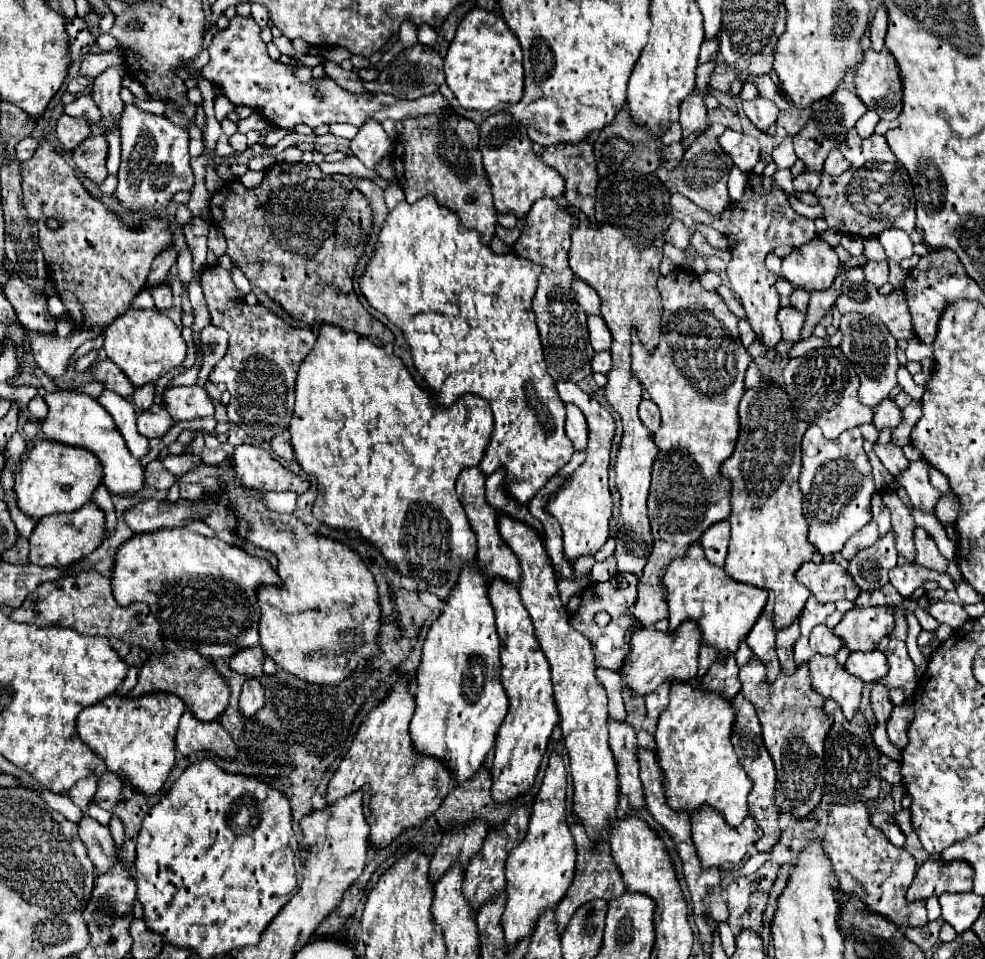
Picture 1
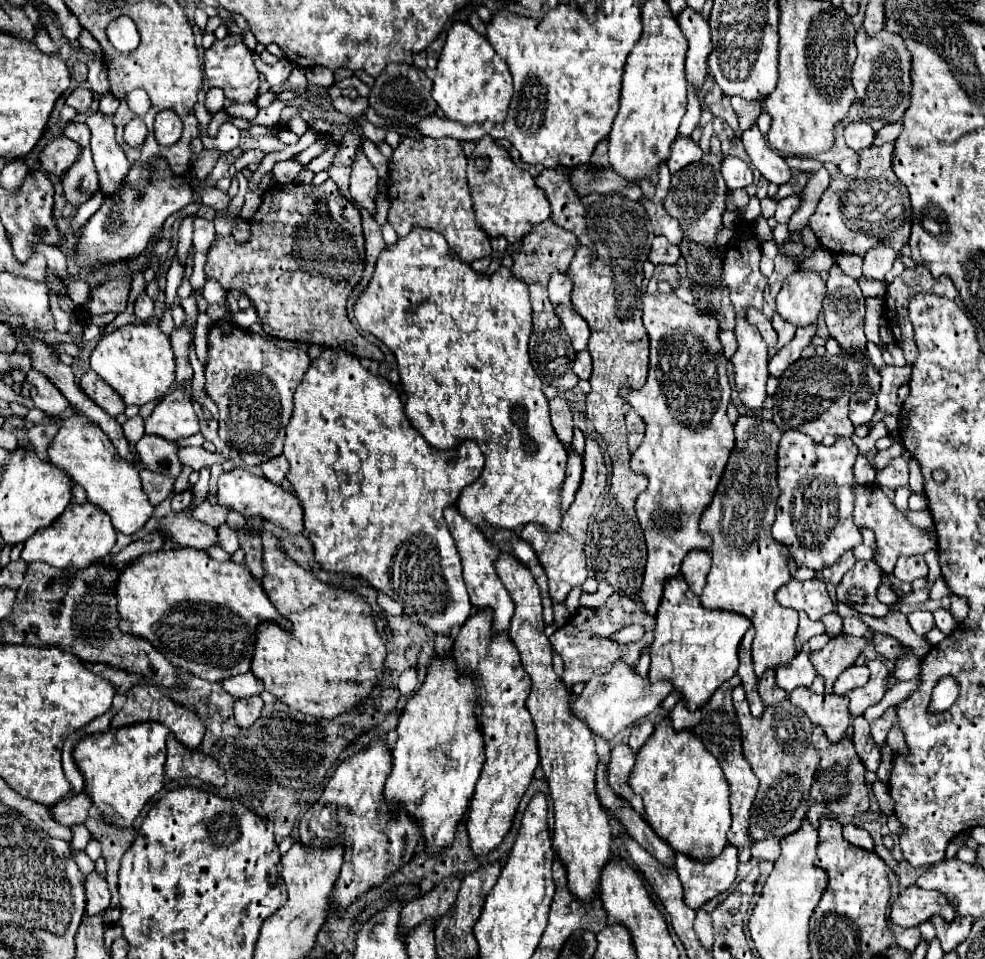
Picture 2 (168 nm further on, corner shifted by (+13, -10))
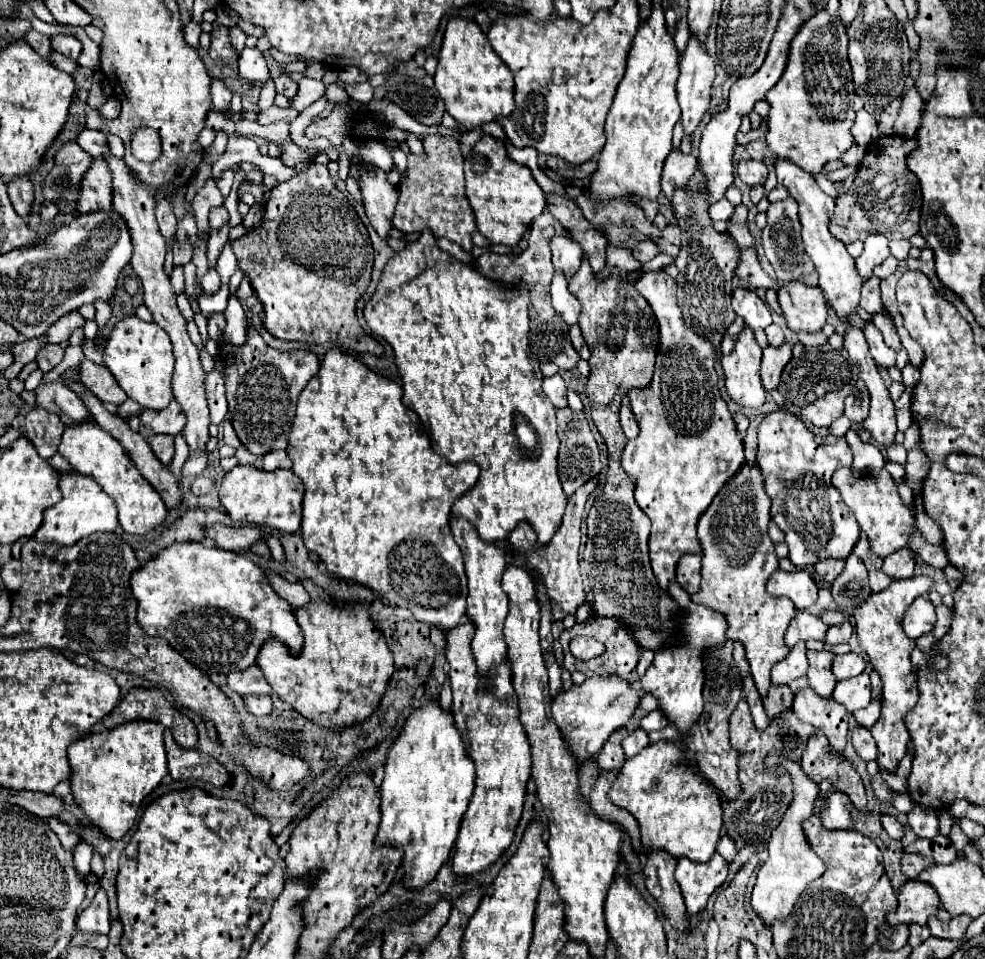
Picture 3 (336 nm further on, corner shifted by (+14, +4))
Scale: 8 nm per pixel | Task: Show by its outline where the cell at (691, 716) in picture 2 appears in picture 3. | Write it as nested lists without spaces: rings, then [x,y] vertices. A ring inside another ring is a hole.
[[[655,710],[655,712],[649,712],[649,714],[641,720],[639,726],[641,726],[645,732],[663,730],[665,726],[669,726],[669,718],[665,718],[663,714],[659,714],[659,710]]]

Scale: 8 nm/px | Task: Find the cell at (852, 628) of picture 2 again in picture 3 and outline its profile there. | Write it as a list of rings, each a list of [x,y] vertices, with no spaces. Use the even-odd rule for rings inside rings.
[[[845,620],[843,624],[829,626],[829,630],[825,634],[825,642],[829,642],[829,644],[841,644],[841,642],[847,642],[851,634],[853,634],[853,626],[851,626],[849,620]]]

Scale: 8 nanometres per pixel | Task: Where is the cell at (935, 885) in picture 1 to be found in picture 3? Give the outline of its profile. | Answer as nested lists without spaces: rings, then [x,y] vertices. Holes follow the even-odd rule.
[[[905,882],[901,886],[901,892],[897,894],[897,910],[895,920],[905,924],[927,924],[929,916],[937,916],[939,920],[949,920],[949,912],[941,908],[941,900],[937,898],[937,892],[927,882]]]

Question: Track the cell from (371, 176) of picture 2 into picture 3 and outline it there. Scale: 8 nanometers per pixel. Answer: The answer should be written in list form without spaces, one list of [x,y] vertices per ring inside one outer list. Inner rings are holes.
[[[359,170],[359,190],[363,196],[363,206],[371,226],[387,236],[391,228],[391,216],[397,204],[397,188],[387,182],[385,170]]]

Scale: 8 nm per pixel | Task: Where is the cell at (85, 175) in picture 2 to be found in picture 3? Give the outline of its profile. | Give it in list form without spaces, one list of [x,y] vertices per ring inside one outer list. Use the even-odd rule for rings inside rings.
[[[93,158],[93,166],[81,178],[81,194],[77,198],[77,208],[81,212],[93,210],[113,210],[111,200],[111,170],[101,158]]]

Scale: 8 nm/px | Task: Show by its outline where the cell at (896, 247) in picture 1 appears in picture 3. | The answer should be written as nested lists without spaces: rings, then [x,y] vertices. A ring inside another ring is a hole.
[[[871,234],[865,240],[863,254],[855,260],[857,262],[857,270],[859,270],[863,280],[867,280],[871,276],[871,270],[889,256],[889,246],[887,244],[889,244],[889,240],[885,236],[877,236],[877,234]]]

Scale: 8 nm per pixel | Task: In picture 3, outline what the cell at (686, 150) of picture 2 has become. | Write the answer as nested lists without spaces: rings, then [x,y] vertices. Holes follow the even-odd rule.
[[[673,148],[673,152],[669,154],[669,158],[665,160],[663,166],[663,178],[661,178],[661,186],[667,198],[673,196],[673,190],[681,184],[687,184],[689,176],[695,172],[697,168],[697,158],[691,154],[683,154],[681,148]]]

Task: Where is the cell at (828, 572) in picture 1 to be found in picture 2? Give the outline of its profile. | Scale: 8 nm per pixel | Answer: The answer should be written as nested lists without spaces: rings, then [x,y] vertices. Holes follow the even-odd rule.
[[[816,578],[804,582],[790,580],[776,592],[776,600],[784,608],[806,612],[810,620],[820,620],[824,614],[834,610],[834,604],[826,592],[824,582]]]

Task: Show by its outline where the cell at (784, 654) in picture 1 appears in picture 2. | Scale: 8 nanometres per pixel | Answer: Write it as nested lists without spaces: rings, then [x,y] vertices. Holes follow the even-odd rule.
[[[766,672],[766,680],[762,680],[762,684],[758,686],[758,692],[760,692],[760,700],[764,706],[774,706],[788,698],[788,692],[780,690],[774,684],[774,672]]]

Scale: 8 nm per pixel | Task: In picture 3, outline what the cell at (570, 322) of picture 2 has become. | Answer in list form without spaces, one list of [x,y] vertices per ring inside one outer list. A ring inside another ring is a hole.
[[[555,272],[553,282],[551,282],[551,304],[569,326],[579,322],[581,306],[579,306],[577,298],[567,290],[567,280],[561,272]]]

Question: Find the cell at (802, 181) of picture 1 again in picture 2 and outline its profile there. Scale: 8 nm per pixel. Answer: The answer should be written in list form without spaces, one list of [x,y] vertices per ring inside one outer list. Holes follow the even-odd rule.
[[[788,196],[784,200],[778,202],[778,208],[776,208],[776,214],[774,214],[774,220],[778,224],[788,224],[790,222],[790,216],[800,208],[800,196]]]

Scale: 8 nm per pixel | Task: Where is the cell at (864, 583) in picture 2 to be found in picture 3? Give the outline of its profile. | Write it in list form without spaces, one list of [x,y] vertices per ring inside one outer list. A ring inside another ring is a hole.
[[[849,554],[845,570],[831,584],[833,598],[841,610],[855,608],[869,598],[871,588],[867,580],[867,568],[855,554]]]

